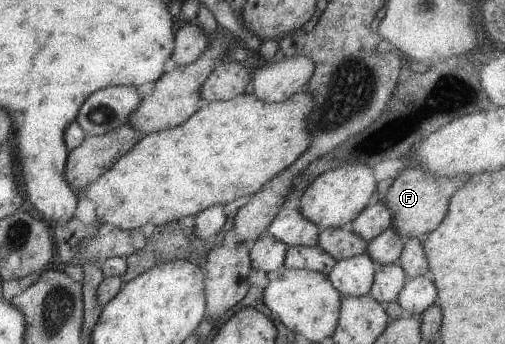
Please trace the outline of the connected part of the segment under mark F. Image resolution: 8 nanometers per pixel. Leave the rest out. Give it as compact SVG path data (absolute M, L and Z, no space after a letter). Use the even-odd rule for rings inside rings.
M405 167L393 179L385 194L384 205L391 213L391 228L404 240L422 239L443 220L451 195L468 176L434 177L418 167Z

